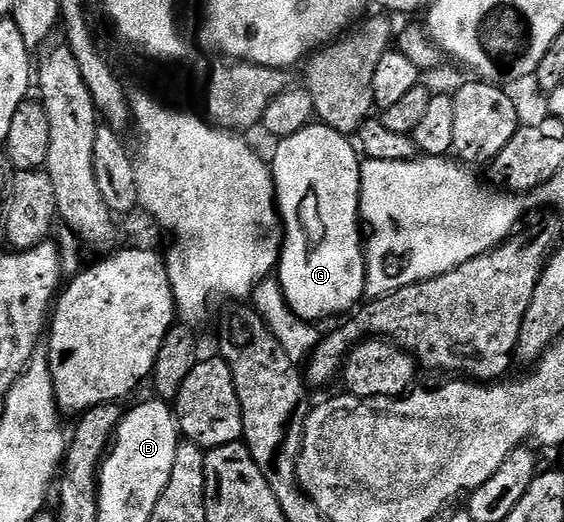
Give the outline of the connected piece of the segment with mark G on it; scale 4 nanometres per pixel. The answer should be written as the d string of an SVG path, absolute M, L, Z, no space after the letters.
M311 124L292 136L281 139L277 143L272 157L272 173L274 176L274 188L276 191L276 205L278 215L282 218L282 233L284 235L284 249L281 259L276 267L276 277L279 286L282 287L284 296L288 300L288 308L296 312L306 322L317 323L318 318L330 318L333 314L345 315L353 311L363 301L366 292L366 256L364 253L364 230L360 225L360 184L362 183L362 162L355 143L347 135L336 132L325 124Z

